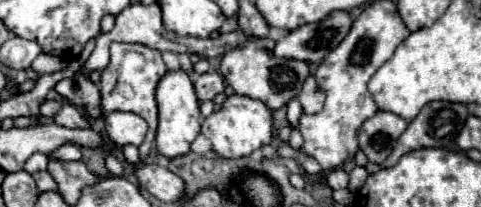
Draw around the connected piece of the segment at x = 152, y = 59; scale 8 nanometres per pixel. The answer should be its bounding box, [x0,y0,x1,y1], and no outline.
[100,44,166,160]

